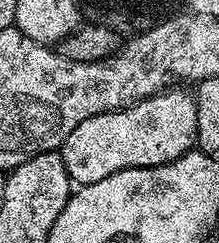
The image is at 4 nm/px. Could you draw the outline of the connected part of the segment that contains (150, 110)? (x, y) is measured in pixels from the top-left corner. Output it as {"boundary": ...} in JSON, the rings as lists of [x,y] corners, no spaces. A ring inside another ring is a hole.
{"boundary":[[[168,89],[162,95],[142,99],[131,107],[89,117],[65,137],[61,154],[72,184],[105,181],[118,171],[134,167],[156,167],[180,159],[196,146],[197,105],[187,89]],[[183,90],[183,91],[179,91]]]}

